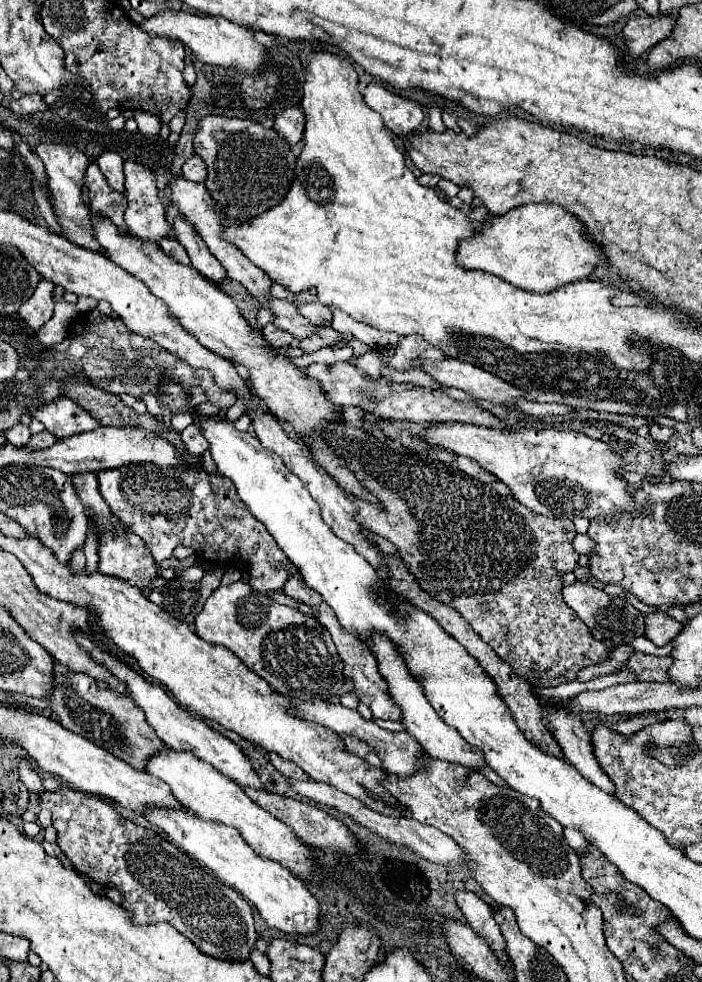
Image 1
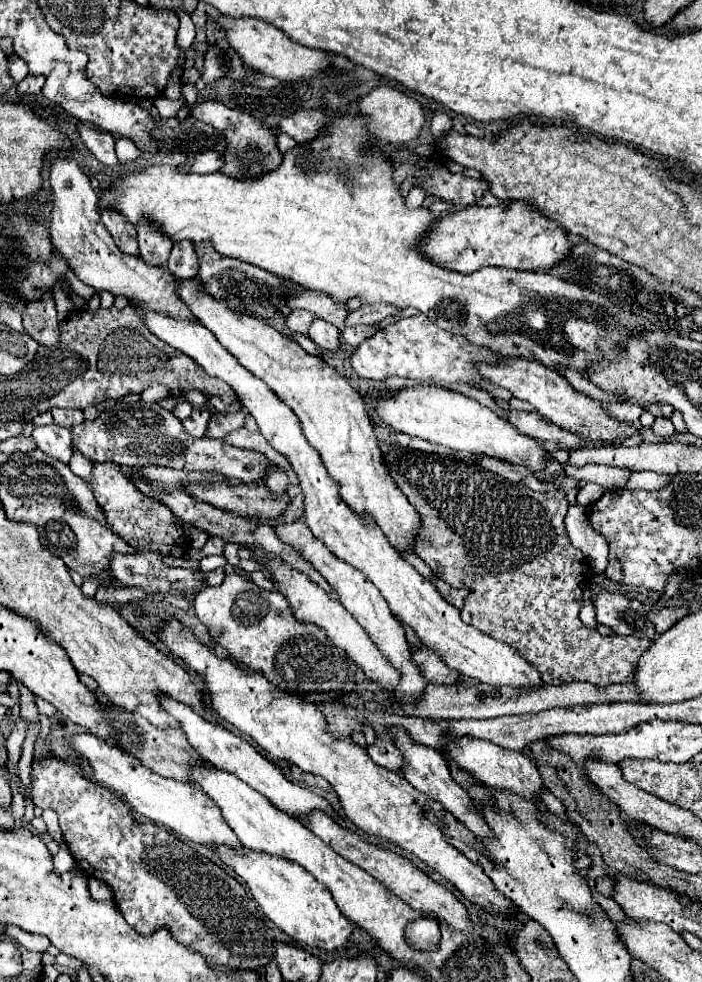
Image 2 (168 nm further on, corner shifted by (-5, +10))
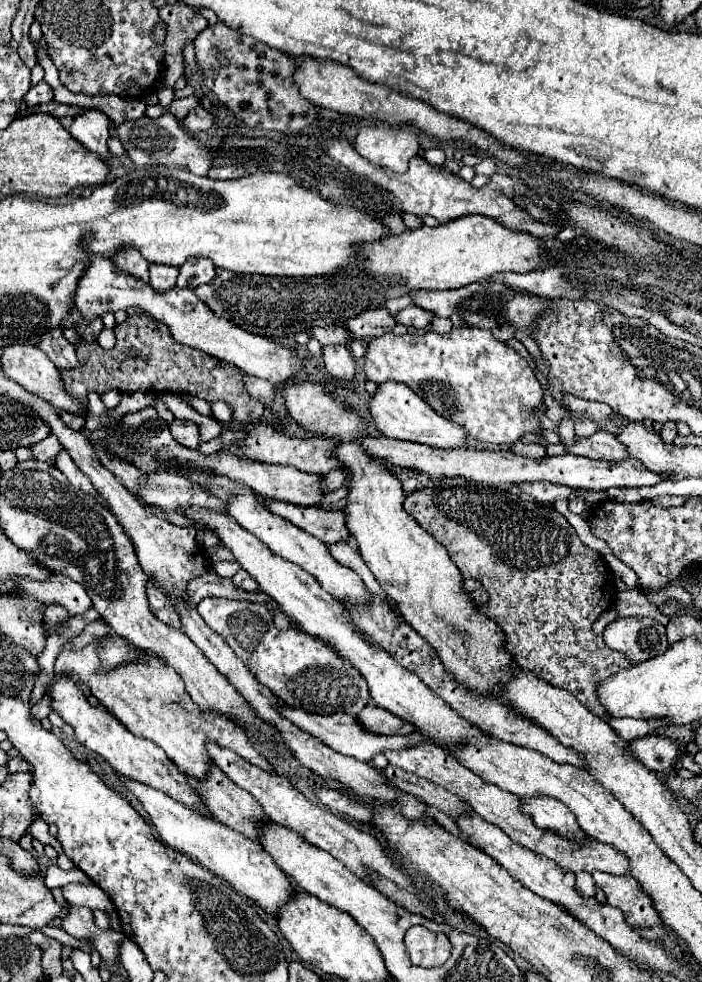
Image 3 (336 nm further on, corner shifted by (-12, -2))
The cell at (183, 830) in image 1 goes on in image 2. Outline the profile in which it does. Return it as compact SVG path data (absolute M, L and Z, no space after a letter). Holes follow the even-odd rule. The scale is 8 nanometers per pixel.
M219 848L217 854L233 872L237 872L237 876L241 876L247 882L253 898L257 900L265 916L271 922L275 922L285 934L289 934L293 940L301 944L321 948L325 952L345 950L353 934L353 924L341 914L331 892L321 882L317 882L307 870L285 858L275 858L247 848L243 850L243 854Z

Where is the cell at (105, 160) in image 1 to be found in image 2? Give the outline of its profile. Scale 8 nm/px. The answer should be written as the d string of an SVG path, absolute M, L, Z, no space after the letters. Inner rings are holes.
M79 122L77 130L81 134L83 144L95 154L97 160L101 160L107 166L115 166L117 164L117 158L115 158L115 138L111 134L99 132L89 122Z

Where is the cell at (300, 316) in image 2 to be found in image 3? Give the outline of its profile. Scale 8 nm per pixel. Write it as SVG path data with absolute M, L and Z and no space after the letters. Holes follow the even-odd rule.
M332 324L332 326L324 326L324 328L316 326L316 328L310 328L310 334L322 346L326 346L326 344L346 344L348 342L348 332L340 324Z

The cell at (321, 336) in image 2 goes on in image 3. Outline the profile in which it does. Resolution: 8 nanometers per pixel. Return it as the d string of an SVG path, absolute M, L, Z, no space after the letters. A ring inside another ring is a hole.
M330 344L322 348L322 356L324 356L324 364L326 370L336 376L336 378L346 378L350 380L354 376L354 368L356 368L356 360L350 354L350 350L344 344Z

